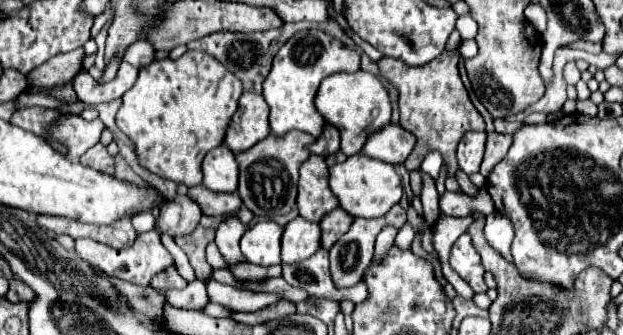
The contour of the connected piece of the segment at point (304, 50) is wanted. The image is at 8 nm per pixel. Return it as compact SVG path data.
M321 29L295 33L275 55L271 73L267 75L263 83L263 97L267 105L271 107L271 115L269 115L271 131L275 135L285 135L297 129L297 131L311 133L313 137L319 137L323 131L325 119L315 109L313 99L315 99L321 79L339 71L353 73L359 69L359 63L361 63L359 51L343 45L339 39L331 37L329 33Z

